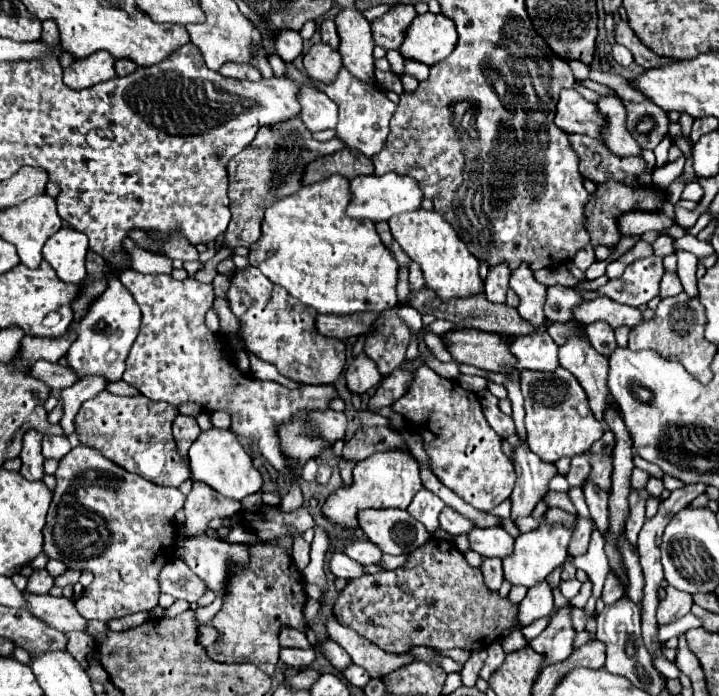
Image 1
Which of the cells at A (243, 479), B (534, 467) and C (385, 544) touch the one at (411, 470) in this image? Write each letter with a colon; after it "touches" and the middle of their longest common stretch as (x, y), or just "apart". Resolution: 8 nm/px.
A: apart
B: apart
C: touches (376, 508)

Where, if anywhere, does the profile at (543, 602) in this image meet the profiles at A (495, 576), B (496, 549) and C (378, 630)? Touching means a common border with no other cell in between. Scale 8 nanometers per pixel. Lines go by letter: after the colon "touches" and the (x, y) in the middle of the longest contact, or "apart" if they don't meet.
A: apart
B: apart
C: touches (517, 615)

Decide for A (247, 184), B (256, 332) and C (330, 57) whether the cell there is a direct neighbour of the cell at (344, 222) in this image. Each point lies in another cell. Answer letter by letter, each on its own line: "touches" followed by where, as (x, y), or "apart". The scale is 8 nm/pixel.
A: touches (264, 212)
B: touches (284, 288)
C: apart

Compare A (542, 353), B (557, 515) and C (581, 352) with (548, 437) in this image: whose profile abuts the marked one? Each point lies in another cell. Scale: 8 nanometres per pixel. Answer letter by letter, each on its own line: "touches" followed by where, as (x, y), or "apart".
A: touches (539, 370)
B: apart
C: touches (584, 391)

